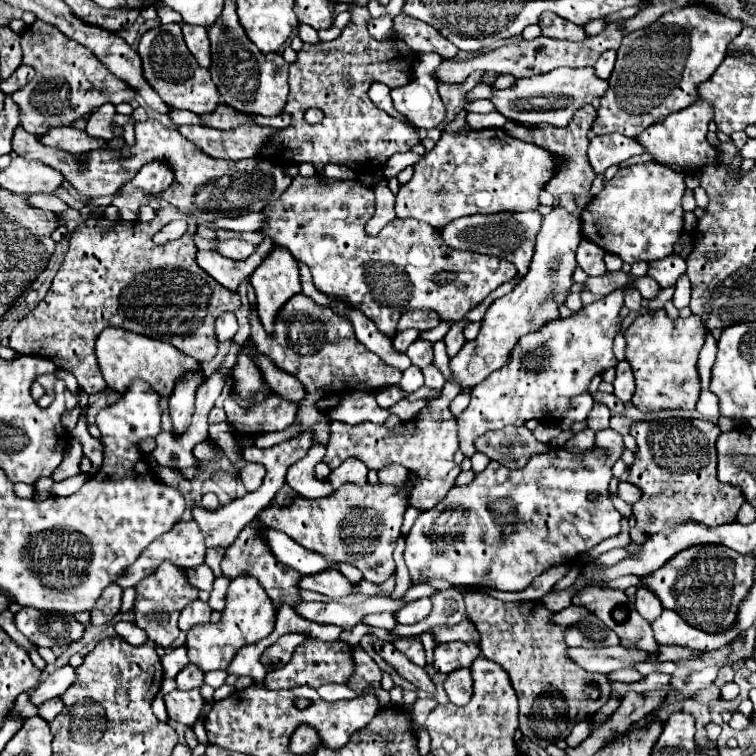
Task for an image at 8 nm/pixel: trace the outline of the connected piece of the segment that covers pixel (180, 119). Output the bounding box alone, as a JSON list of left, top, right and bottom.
[170,110,202,125]

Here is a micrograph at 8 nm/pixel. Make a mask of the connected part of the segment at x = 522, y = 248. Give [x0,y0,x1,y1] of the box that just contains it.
[441,211,541,279]

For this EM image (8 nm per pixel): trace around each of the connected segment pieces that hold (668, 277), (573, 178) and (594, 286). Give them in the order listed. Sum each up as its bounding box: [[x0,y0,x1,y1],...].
[[649,255,687,287],[503,105,595,199],[569,271,629,297]]

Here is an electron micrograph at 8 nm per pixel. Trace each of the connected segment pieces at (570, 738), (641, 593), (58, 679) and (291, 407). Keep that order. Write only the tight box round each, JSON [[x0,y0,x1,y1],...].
[[565,717,591,747],[635,585,663,623],[29,665,77,705],[224,393,297,435]]

